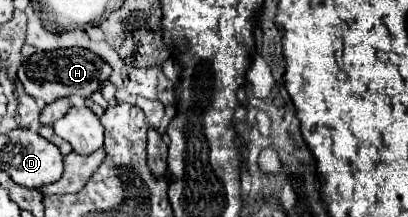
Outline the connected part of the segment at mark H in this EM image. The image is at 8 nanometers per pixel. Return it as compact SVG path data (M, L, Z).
M82 47L56 49L48 53L34 53L18 69L18 79L22 81L26 93L30 93L34 99L42 99L44 103L54 103L56 99L70 95L90 99L92 93L102 89L102 83L110 79L110 65L106 65L96 53L90 53Z

